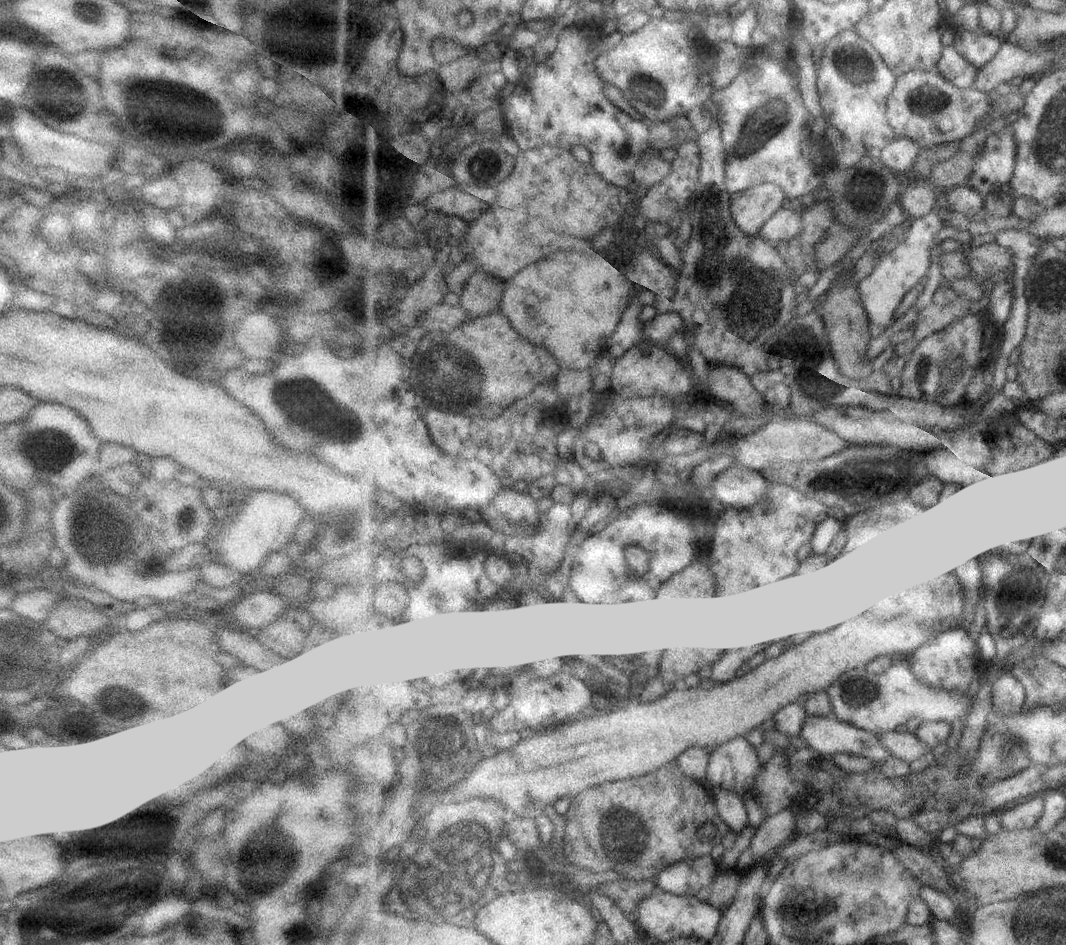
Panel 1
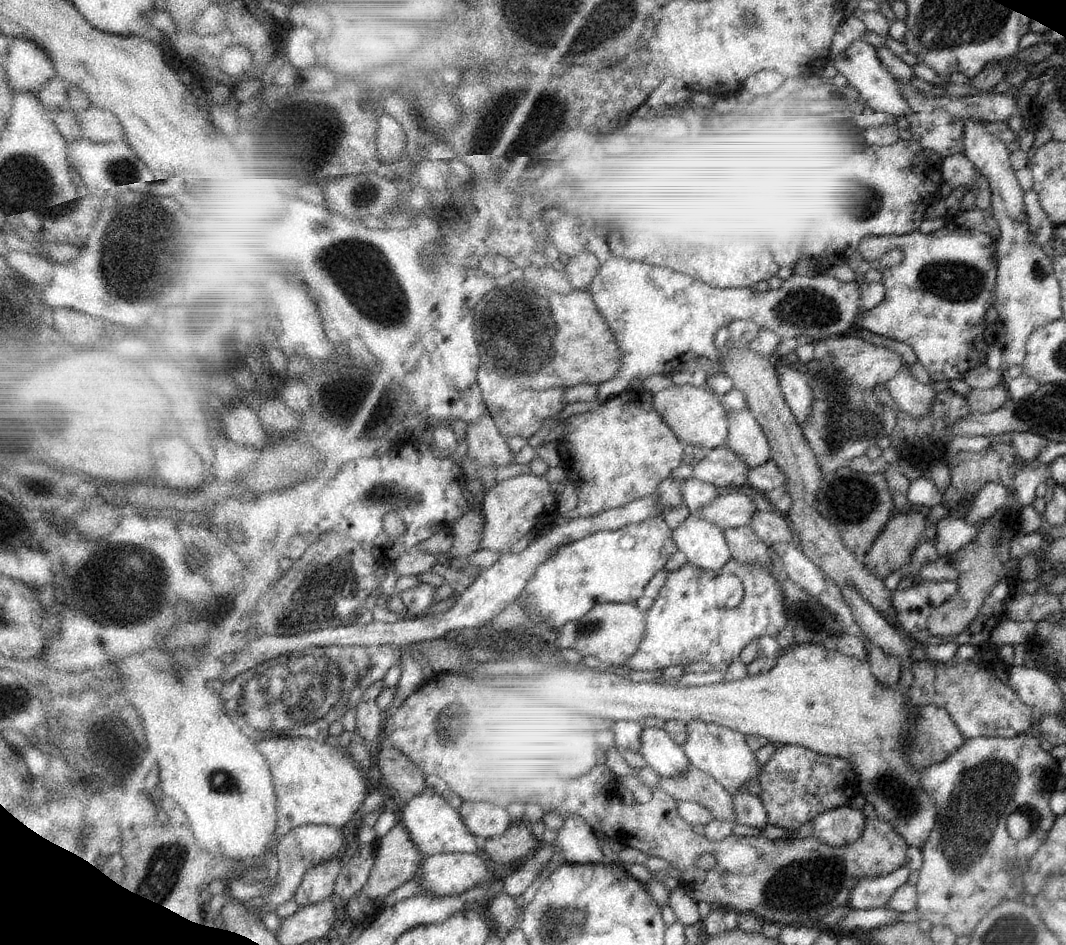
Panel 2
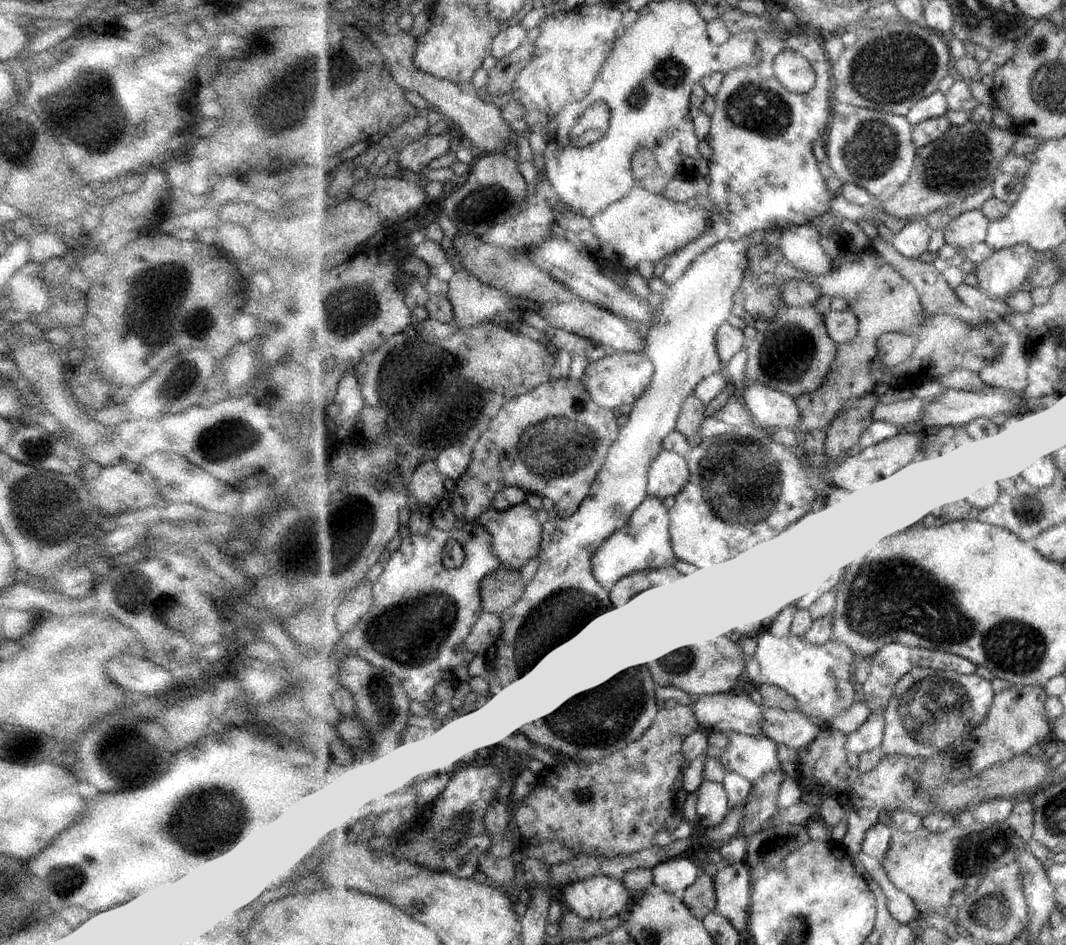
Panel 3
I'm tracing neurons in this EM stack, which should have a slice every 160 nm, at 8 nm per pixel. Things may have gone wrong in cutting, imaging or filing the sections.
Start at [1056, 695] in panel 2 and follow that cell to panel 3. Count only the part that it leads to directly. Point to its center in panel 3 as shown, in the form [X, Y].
[1038, 467]

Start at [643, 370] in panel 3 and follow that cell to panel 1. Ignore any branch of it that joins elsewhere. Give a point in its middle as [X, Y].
[648, 371]

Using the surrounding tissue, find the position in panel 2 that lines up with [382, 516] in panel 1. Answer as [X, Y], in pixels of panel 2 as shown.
[383, 410]

